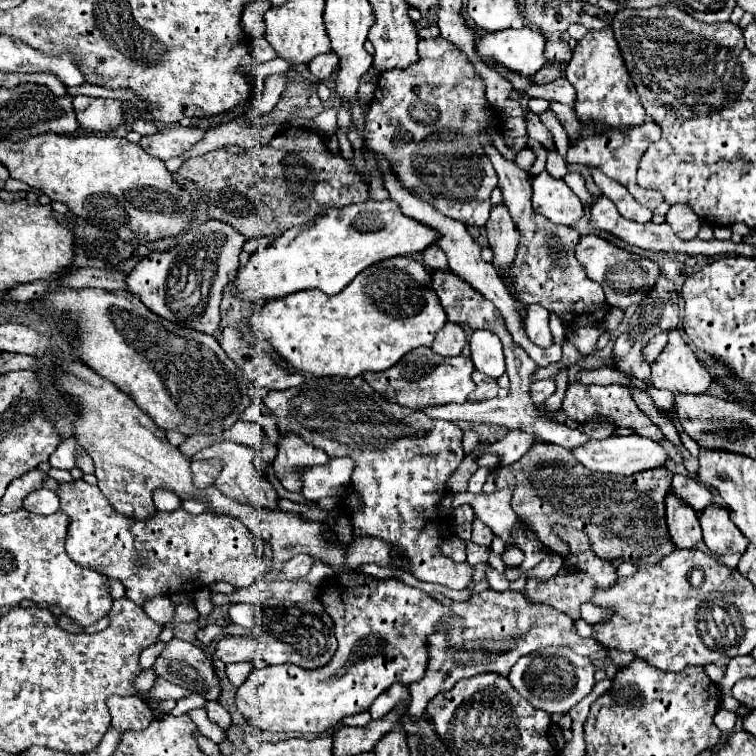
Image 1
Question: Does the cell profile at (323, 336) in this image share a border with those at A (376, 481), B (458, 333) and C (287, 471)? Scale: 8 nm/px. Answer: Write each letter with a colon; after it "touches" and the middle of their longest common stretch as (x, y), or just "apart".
A: touches (337, 375)
B: touches (437, 333)
C: apart

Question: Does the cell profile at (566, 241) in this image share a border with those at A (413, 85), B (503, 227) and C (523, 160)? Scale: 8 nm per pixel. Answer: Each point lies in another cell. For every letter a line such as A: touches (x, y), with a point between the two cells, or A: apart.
A: touches (492, 165)
B: touches (517, 234)
C: touches (519, 167)

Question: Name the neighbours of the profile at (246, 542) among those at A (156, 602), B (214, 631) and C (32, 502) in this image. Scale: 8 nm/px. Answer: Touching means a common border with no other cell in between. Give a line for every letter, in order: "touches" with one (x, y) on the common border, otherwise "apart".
A: touches (154, 596)
B: apart
C: touches (59, 499)

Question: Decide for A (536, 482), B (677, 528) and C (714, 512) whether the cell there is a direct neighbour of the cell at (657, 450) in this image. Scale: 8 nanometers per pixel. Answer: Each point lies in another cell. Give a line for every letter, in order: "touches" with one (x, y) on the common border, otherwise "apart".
A: touches (608, 472)
B: apart
C: apart

